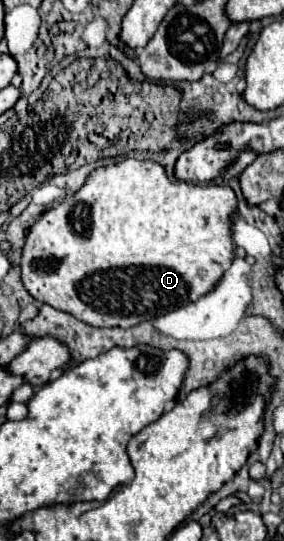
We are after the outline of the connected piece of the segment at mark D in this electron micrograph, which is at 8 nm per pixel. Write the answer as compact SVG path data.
M127 157L115 165L99 167L95 171L91 171L85 185L71 199L65 199L65 201L49 207L41 215L41 219L29 229L25 247L23 247L23 257L21 257L21 281L23 281L25 289L37 301L47 301L51 307L71 313L73 317L77 317L93 327L123 327L123 329L135 327L143 321L157 319L161 315L167 315L173 309L195 303L197 299L205 297L219 285L219 281L223 279L223 275L227 273L227 269L231 267L231 263L235 259L235 241L233 241L231 227L237 221L237 203L239 203L237 195L229 185L215 185L215 183L195 185L195 183L187 183L187 181L169 179L165 167L161 167L159 163L155 163L151 159L139 161L139 159Z

